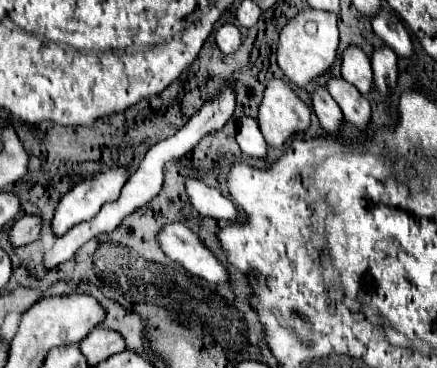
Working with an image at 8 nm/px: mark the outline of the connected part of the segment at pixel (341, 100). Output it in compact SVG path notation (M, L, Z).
M330 79L328 91L340 105L344 119L352 123L358 131L366 131L372 123L372 107L366 97L358 93L358 89L344 79Z

